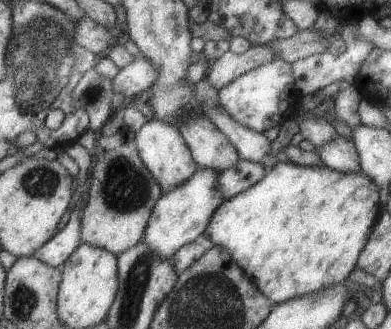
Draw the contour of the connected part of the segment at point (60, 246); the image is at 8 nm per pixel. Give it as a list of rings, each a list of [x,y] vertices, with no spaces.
[[[76,209],[66,227],[54,235],[45,245],[36,249],[33,257],[61,271],[66,259],[76,252],[81,243],[80,211]]]

